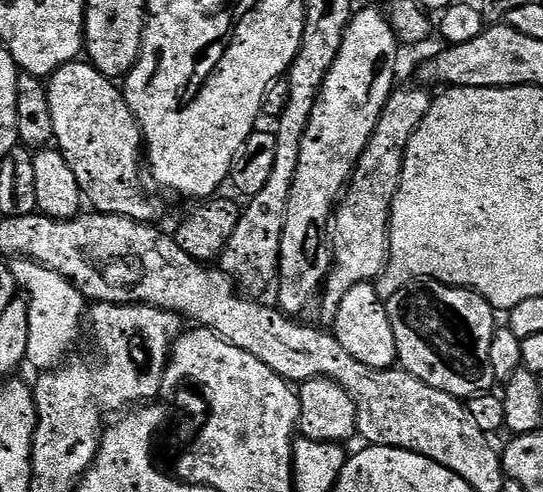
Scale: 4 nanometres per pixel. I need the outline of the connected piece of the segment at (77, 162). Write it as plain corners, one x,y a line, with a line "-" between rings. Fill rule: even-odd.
73,62
62,66
58,71
53,72
47,81
46,87
50,104
50,115
53,119
54,144
58,151
66,158
66,162
70,166
70,170
74,170
74,178
78,178
78,186
81,193
92,203
91,207
97,212
106,212
109,216
125,216
131,220
142,220
145,222
156,222
160,216
160,208
156,205
156,200
152,196
144,196
144,192
140,189
140,164
142,168
142,133
140,123
136,121
136,115
130,110
130,106
126,102
123,91
119,87
116,88
109,77
103,76
102,73
90,62

